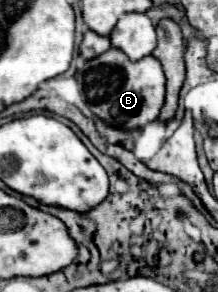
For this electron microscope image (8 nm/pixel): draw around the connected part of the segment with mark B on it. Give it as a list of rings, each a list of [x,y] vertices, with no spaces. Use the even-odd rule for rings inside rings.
[[[109,48],[93,60],[77,58],[77,76],[83,80],[87,104],[95,116],[109,120],[121,130],[139,130],[155,120],[165,102],[165,72],[155,56],[145,56],[137,62],[129,60],[119,48]]]

